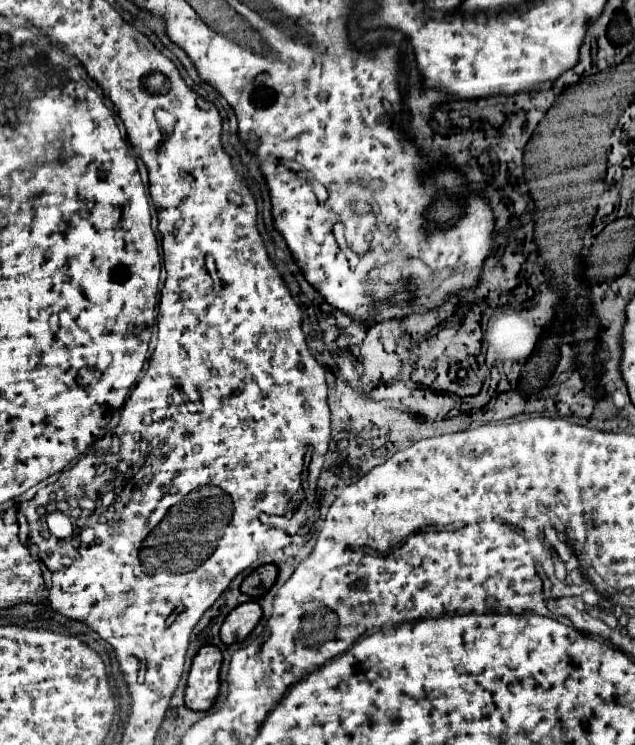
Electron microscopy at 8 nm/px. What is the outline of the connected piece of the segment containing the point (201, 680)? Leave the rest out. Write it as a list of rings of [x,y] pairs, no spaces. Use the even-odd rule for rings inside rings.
[[[205,645],[193,659],[189,681],[185,689],[185,705],[191,711],[209,711],[219,695],[219,669],[221,651],[213,645]]]

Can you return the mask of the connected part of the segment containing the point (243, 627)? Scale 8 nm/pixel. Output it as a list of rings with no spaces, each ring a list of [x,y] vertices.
[[[255,601],[241,603],[227,615],[225,623],[221,625],[221,641],[225,645],[241,643],[257,627],[259,619],[261,619],[261,607]]]

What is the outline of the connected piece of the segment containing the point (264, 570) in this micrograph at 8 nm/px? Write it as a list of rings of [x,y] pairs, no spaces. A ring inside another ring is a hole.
[[[261,565],[241,583],[241,591],[245,595],[249,595],[251,599],[259,599],[265,593],[269,593],[275,579],[277,579],[277,567],[275,565]]]

